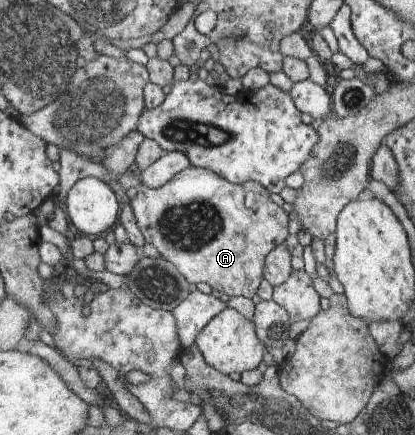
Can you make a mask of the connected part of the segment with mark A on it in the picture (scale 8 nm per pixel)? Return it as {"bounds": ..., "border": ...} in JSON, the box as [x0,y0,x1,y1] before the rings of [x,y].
{"bounds":[131,165,289,299],"border":[[[192,165],[159,189],[142,184],[131,205],[146,241],[178,267],[190,283],[203,281],[223,298],[245,296],[251,299],[257,295],[264,279],[267,256],[289,237],[289,215],[270,194],[269,189],[259,182],[231,183],[216,171]]]}

